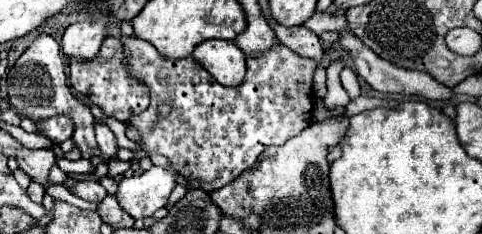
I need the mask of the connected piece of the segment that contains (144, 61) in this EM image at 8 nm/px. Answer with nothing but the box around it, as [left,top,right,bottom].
[121,36,315,192]

